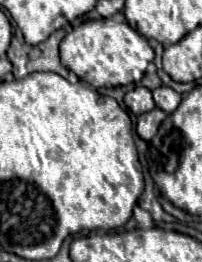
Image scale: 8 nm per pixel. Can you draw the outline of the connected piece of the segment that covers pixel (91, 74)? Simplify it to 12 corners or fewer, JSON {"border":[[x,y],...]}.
{"border":[[98,18],[60,42],[90,86],[138,84],[154,60],[126,22]]}

